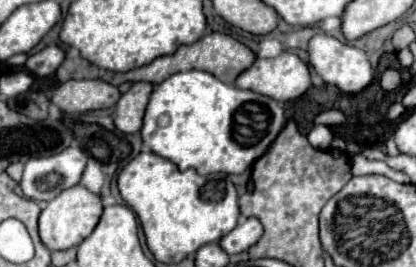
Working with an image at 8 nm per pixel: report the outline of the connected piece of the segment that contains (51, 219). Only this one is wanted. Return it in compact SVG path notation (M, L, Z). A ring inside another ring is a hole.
M74 185L60 195L56 195L40 213L40 239L50 251L62 251L80 245L98 223L102 215L102 199L100 195L88 191L82 185Z

